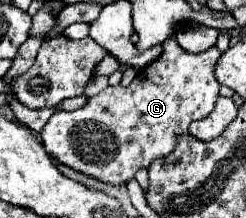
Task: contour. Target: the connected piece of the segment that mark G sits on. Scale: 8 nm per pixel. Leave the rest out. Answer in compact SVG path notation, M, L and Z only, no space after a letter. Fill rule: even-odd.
M174 36L164 40L162 48L164 52L158 56L158 60L144 66L130 82L130 86L108 86L98 96L90 98L86 106L74 112L56 112L40 132L48 154L54 156L58 162L106 184L124 184L134 178L138 168L148 168L152 160L170 154L176 146L176 138L188 132L190 122L200 120L214 110L220 88L214 76L214 68L222 52L212 46L204 52L194 54L184 50Z

